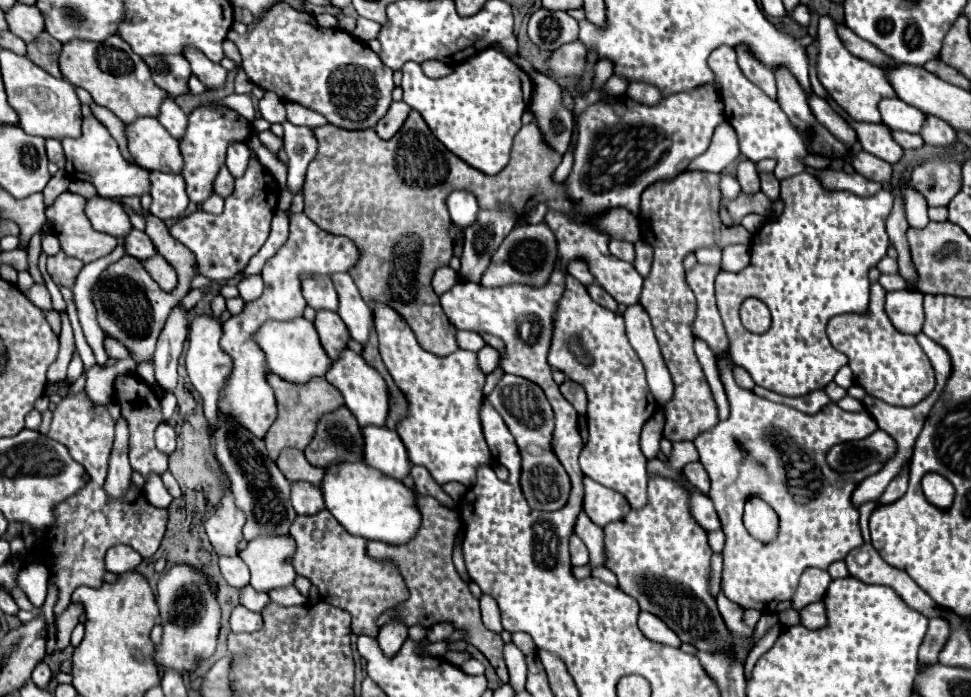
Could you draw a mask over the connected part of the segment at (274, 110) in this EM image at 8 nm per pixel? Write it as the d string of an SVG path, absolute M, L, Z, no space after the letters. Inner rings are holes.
M266 92L264 98L260 100L260 114L270 124L272 122L280 122L280 124L286 122L286 106L274 92Z

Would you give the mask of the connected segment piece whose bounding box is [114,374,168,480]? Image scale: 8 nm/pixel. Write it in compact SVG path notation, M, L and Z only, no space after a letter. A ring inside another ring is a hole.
M120 374L114 380L114 400L120 404L122 418L128 422L128 430L130 430L130 466L132 466L132 470L140 472L144 476L144 480L150 474L162 476L168 470L168 456L154 446L154 430L160 422L164 422L162 406L160 406L158 396L136 374Z

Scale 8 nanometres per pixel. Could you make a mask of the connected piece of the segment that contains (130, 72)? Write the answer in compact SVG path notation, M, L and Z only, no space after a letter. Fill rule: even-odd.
M112 36L106 42L86 42L86 40L70 40L64 44L60 54L60 70L64 78L76 86L86 88L94 102L112 110L120 120L130 124L132 120L144 118L144 116L158 116L160 104L168 98L152 80L140 82L136 78L136 68L142 62L140 56L136 56L128 42L124 42L120 36Z

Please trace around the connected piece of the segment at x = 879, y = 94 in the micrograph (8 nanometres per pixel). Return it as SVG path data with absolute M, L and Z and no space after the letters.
M824 14L818 20L818 78L826 92L844 108L844 112L856 122L880 122L878 102L896 96L892 84L882 68L876 68L856 56L852 56L836 34L836 22L832 16Z

